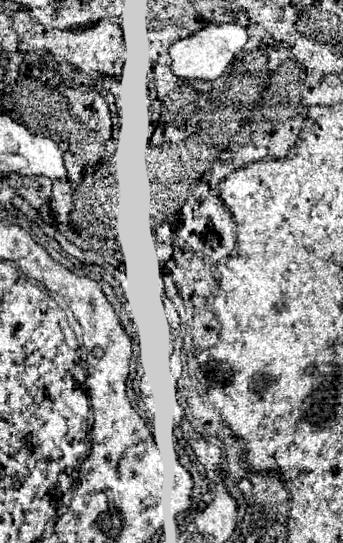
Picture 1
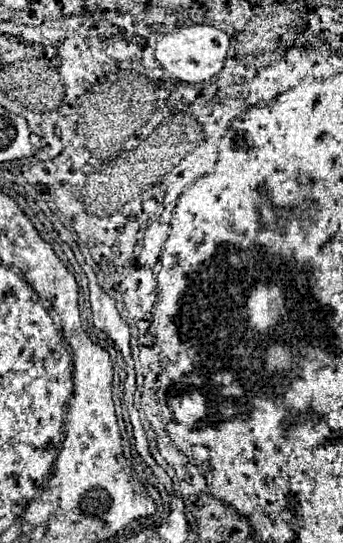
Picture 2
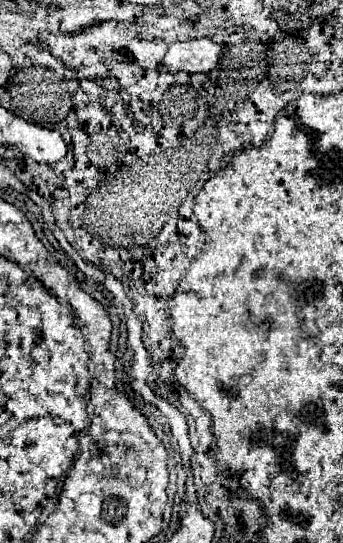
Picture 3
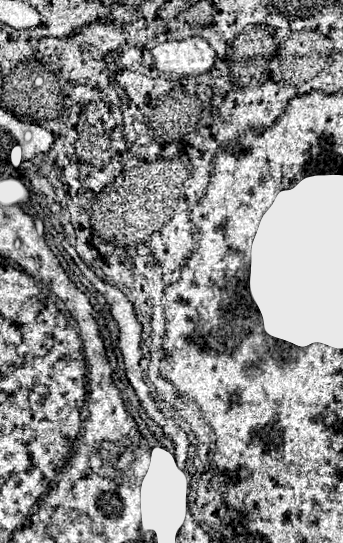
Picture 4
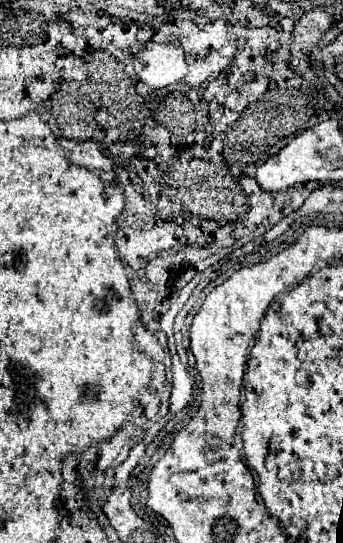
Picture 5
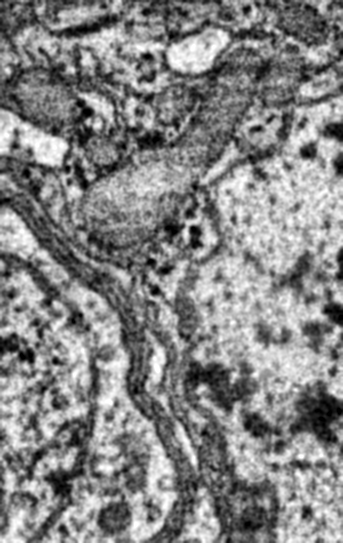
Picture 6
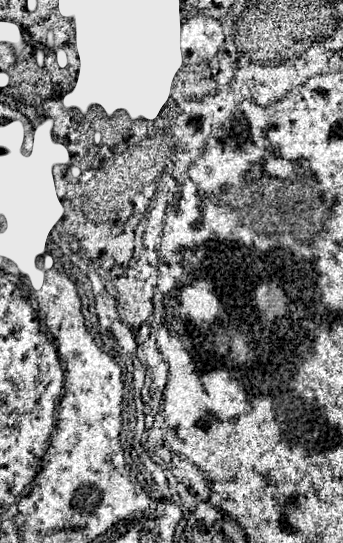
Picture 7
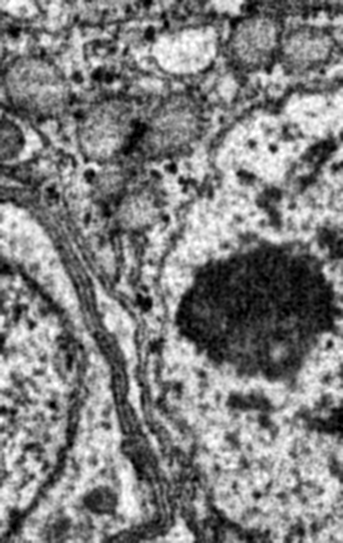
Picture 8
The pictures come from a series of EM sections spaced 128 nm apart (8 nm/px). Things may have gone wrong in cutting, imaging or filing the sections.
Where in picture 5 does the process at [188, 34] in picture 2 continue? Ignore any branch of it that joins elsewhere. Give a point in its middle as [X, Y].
[157, 65]

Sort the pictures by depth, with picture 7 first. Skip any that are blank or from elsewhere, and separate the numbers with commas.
7, 2, 8, 4, 3, 6, 1, 5

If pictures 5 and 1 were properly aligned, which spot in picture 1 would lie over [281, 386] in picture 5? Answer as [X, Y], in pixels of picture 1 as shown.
[54, 387]

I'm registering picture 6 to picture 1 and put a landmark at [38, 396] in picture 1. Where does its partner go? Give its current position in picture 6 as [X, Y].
[44, 396]

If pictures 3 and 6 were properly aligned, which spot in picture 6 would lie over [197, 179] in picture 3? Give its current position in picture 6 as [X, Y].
[197, 179]

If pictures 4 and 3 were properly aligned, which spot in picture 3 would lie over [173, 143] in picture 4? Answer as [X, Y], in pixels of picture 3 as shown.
[176, 141]

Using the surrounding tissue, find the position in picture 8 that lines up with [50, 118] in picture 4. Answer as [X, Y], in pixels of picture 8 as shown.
[55, 117]

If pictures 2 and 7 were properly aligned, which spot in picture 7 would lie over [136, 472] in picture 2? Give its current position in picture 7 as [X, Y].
[135, 471]

